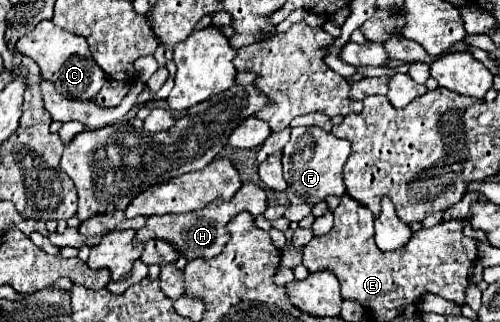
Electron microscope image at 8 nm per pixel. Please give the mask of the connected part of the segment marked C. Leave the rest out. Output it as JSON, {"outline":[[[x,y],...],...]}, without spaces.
{"outline":[[[40,21],[30,35],[22,37],[16,43],[16,51],[36,61],[36,65],[40,67],[42,79],[52,81],[58,93],[62,93],[66,99],[92,99],[106,83],[106,75],[94,63],[86,39],[56,27],[52,21]]]}

